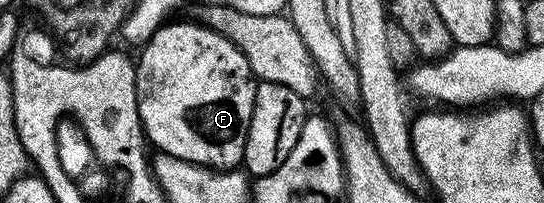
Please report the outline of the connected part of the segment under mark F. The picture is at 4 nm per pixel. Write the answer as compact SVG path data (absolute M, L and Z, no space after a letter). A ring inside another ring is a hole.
M196 20L189 21L173 21L164 23L158 27L151 35L151 39L144 42L140 46L141 58L136 58L137 66L137 101L138 115L141 117L141 128L144 136L147 138L148 144L154 150L171 155L180 161L186 161L192 165L205 165L208 169L232 169L240 166L245 159L245 140L247 139L247 131L249 130L249 120L251 119L251 111L253 110L253 100L255 99L255 91L257 86L251 67L247 63L247 59L243 55L243 51L239 51L239 47L235 47L223 35L219 35L214 29L207 28L206 25L198 23Z

